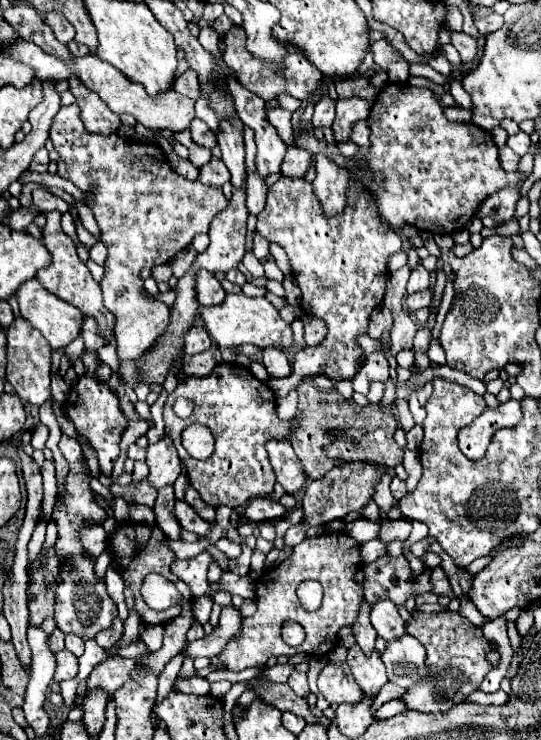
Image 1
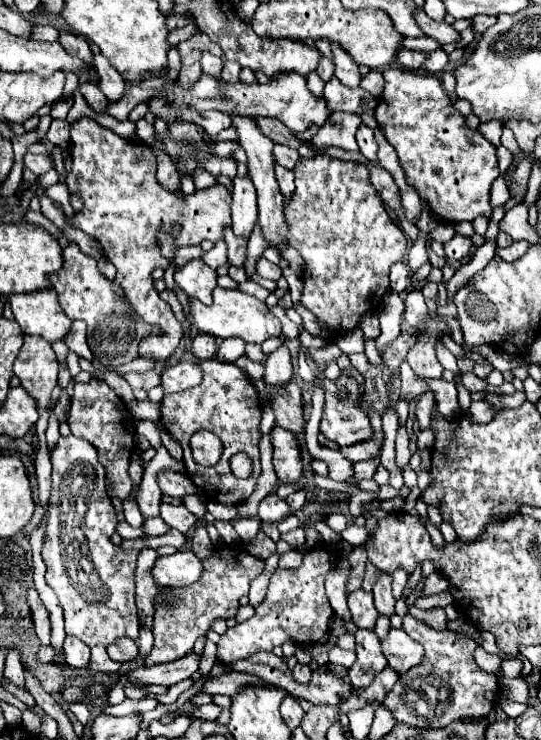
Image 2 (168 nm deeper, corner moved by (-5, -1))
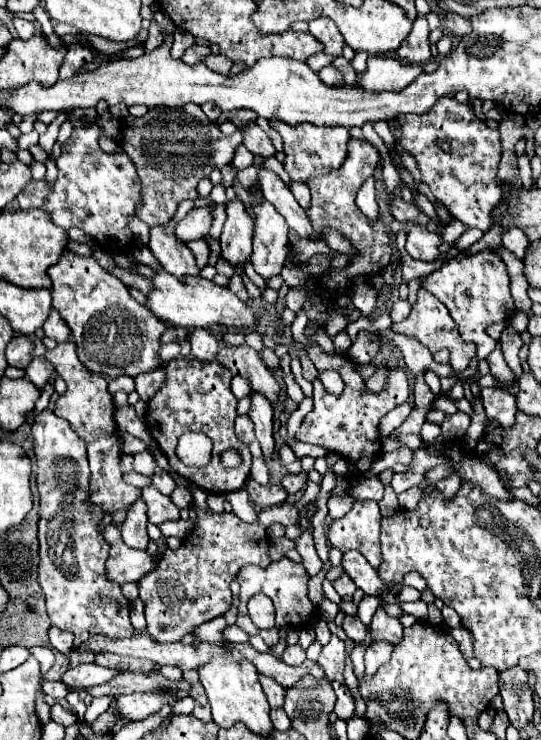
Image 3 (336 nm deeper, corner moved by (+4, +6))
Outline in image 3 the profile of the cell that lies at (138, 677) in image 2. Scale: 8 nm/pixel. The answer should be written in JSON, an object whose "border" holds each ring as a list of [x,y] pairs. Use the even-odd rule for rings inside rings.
{"border":[[[80,664],[76,668],[70,668],[68,674],[62,676],[62,680],[64,680],[66,686],[82,690],[82,688],[88,688],[88,686],[110,682],[120,672],[126,672],[126,670],[122,670],[122,668],[104,668],[104,666],[98,666],[98,664]]]}

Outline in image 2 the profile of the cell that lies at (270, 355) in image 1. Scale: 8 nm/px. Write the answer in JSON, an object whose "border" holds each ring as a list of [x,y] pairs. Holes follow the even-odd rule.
{"border":[[[279,347],[277,351],[273,351],[267,361],[265,361],[265,381],[267,383],[289,383],[293,375],[291,369],[291,357],[287,347]]]}

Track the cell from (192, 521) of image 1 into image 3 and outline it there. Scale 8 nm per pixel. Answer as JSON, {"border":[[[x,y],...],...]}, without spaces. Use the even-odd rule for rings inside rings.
{"border":[[[148,486],[148,488],[142,488],[142,498],[148,506],[148,520],[152,524],[162,524],[166,520],[180,520],[180,510],[176,508],[176,504],[160,494],[154,486]]]}

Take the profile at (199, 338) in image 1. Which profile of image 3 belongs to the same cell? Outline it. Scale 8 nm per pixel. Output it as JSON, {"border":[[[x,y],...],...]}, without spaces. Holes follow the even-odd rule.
{"border":[[[192,330],[188,334],[188,340],[192,344],[192,356],[196,360],[214,360],[218,354],[218,340],[208,330]]]}

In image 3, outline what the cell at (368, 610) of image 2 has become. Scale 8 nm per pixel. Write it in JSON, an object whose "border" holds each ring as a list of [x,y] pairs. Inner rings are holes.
{"border":[[[342,574],[342,576],[334,582],[334,588],[336,588],[336,592],[342,596],[344,602],[350,602],[350,600],[352,600],[352,594],[356,592],[356,584],[348,578],[348,574]]]}

